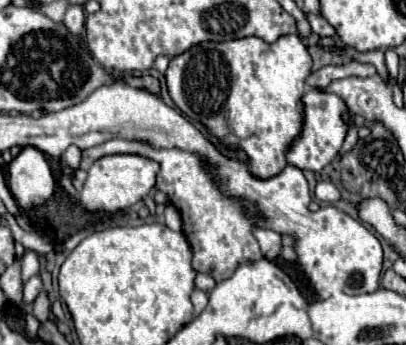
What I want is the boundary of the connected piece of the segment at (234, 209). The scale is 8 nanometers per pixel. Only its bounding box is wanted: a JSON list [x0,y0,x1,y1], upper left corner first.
[82,139,262,283]

